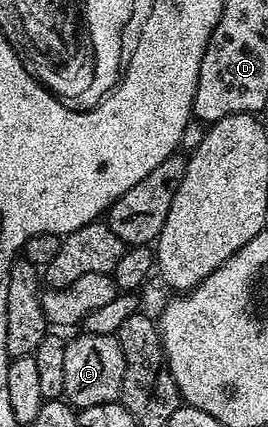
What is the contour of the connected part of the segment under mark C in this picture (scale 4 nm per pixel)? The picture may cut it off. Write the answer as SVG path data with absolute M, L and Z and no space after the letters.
M78 333L78 338L69 338L65 344L63 363L64 401L78 411L95 404L116 402L123 388L123 352L116 337L111 334Z

